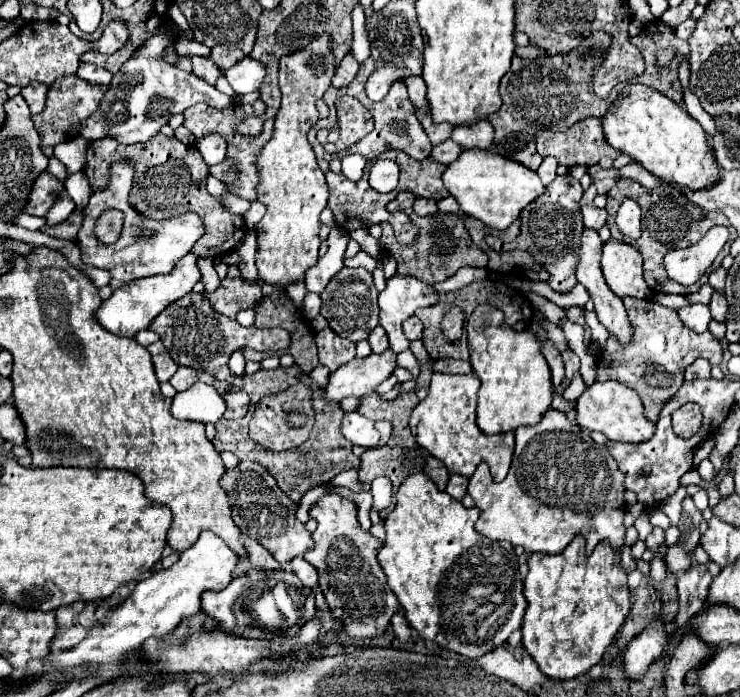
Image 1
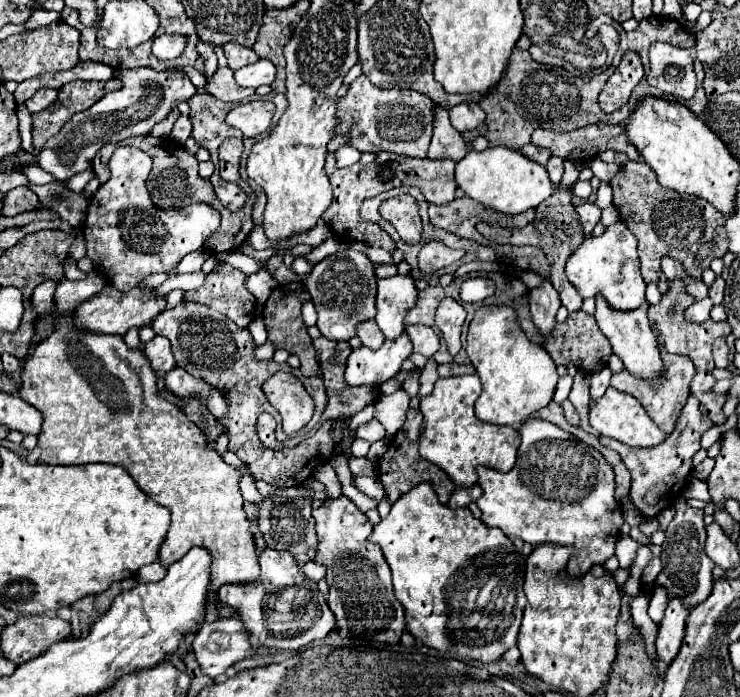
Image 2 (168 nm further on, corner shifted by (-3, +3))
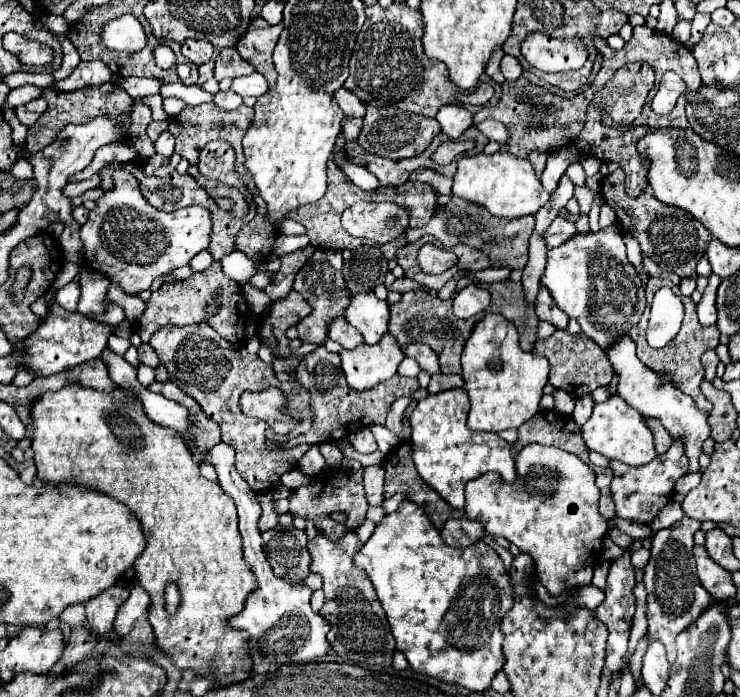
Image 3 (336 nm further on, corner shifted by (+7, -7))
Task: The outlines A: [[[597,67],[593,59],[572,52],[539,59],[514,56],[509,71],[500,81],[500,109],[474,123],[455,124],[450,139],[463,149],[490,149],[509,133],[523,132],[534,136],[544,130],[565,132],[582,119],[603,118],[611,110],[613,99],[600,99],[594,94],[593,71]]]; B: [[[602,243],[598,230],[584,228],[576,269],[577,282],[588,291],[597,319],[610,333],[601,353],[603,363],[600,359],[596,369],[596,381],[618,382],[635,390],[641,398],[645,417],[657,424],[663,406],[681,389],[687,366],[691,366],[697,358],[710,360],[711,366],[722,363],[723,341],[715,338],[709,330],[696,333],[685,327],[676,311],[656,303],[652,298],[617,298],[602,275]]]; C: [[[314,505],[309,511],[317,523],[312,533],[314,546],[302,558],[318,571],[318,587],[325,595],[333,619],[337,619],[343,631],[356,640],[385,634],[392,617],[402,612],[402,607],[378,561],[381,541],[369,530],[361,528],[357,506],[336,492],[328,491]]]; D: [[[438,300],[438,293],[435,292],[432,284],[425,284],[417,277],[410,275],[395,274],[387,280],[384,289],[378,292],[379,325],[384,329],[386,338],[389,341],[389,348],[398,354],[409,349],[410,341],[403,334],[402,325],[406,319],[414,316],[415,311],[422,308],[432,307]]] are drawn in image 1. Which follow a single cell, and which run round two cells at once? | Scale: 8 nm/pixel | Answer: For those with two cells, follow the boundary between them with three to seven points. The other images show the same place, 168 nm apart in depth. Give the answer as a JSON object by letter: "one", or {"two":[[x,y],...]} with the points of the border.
{"A":{"two":[[487,118],[493,129],[492,142],[494,145]]},"B":{"two":[[622,300],[632,329],[632,336],[625,343],[621,343],[610,336]]},"C":"one","D":"one"}

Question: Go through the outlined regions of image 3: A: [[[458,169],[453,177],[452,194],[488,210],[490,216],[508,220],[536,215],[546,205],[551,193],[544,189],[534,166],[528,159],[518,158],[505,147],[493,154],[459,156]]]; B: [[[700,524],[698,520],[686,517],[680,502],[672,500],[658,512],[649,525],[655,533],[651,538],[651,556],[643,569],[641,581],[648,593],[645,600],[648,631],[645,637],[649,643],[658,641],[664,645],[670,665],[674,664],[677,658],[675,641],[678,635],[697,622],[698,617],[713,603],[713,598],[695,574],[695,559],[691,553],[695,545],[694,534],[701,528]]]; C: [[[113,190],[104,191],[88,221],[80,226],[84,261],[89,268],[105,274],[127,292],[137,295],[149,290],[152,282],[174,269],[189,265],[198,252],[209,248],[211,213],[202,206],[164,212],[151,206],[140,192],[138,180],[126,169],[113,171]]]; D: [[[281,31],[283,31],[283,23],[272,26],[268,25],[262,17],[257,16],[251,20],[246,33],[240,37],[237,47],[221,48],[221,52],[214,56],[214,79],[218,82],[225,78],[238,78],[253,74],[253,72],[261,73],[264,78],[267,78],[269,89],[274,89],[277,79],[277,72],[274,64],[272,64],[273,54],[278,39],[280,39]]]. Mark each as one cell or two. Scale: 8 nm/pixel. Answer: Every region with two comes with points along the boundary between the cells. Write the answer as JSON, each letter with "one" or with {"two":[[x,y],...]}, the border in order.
{"A":"one","B":{"two":[[684,516],[674,523],[658,528],[655,531]]},"C":"one","D":{"two":[[237,47],[237,51],[252,64],[255,70]]}}

